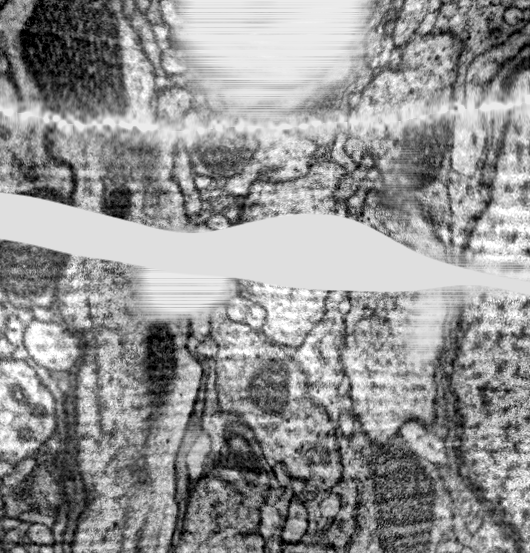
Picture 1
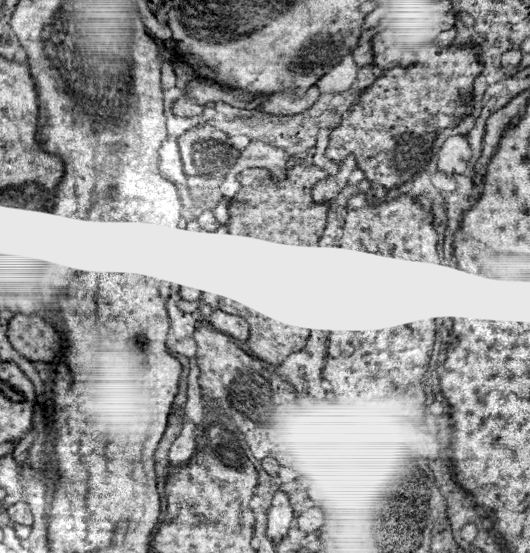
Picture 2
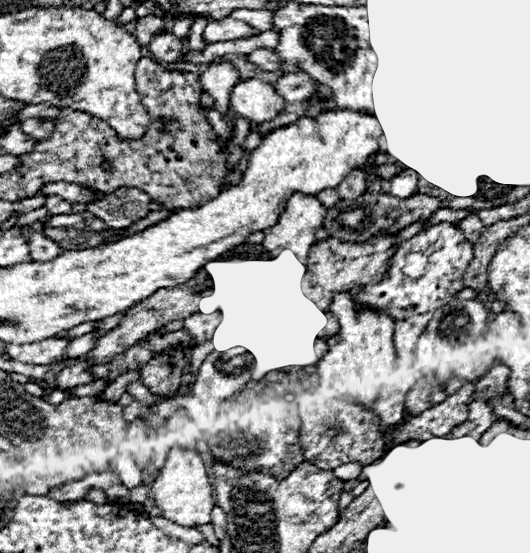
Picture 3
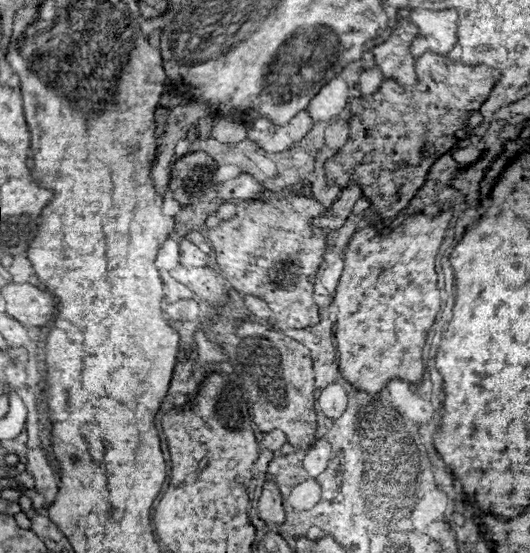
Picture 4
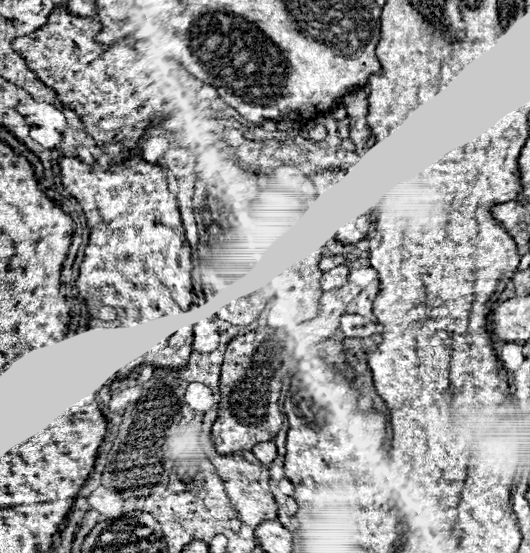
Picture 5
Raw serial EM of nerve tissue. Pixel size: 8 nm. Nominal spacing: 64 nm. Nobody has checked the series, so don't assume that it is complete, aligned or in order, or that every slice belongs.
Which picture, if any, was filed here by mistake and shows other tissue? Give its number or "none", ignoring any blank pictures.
3

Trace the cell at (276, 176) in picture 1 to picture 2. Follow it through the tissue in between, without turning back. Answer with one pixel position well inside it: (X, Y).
(259, 155)

